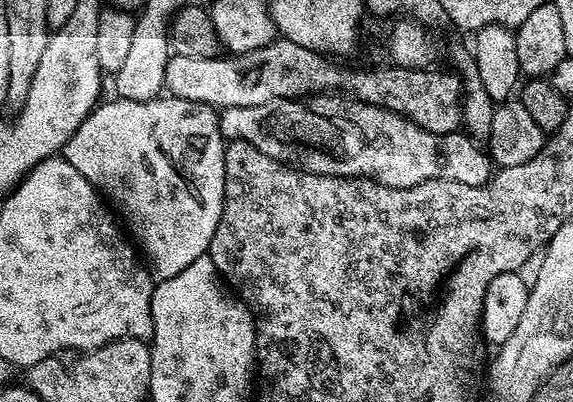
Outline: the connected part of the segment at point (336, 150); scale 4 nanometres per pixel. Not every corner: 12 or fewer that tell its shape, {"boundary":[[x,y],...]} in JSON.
{"boundary":[[350,95],[219,116],[228,142],[326,177],[486,185],[466,132]]}

